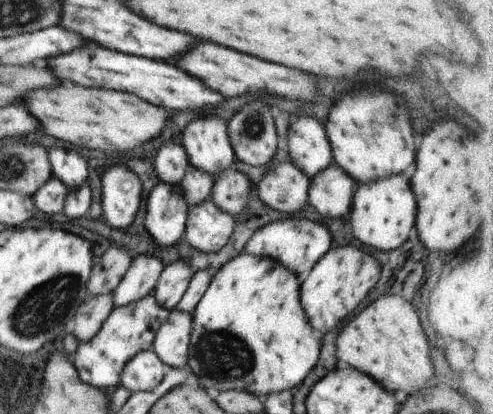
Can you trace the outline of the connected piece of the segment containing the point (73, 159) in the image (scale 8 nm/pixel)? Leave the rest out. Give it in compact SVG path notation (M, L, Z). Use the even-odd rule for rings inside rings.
M52 147L48 152L53 176L59 178L69 190L78 188L89 177L86 158L74 149L64 149L64 147Z

